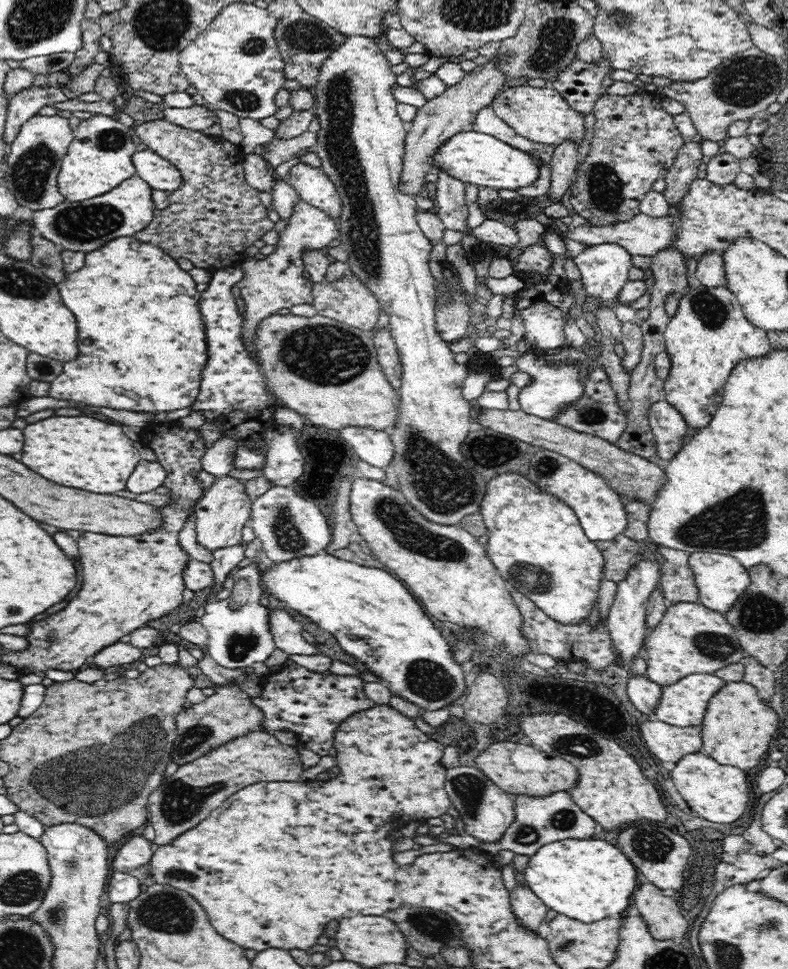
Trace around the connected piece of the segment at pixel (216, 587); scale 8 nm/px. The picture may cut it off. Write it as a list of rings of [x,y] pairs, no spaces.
[[[234,544],[234,546],[213,551],[214,560],[210,562],[210,567],[214,571],[214,582],[212,582],[212,592],[208,595],[207,602],[218,601],[216,593],[224,589],[222,583],[227,575],[246,562],[244,550],[242,544]]]

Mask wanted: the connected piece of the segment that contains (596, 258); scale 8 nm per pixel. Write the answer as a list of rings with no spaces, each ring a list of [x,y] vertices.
[[[616,243],[590,245],[574,259],[580,270],[587,300],[616,302],[617,292],[628,280],[632,255]]]

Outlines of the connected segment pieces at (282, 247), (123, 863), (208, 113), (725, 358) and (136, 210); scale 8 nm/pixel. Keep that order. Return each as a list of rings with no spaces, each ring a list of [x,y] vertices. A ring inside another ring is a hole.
[[[300,199],[293,206],[287,225],[275,244],[274,252],[261,261],[243,260],[240,265],[243,268],[244,276],[237,282],[237,286],[240,287],[241,297],[246,305],[245,320],[242,322],[242,341],[246,351],[251,354],[257,353],[254,342],[256,330],[265,317],[276,314],[282,308],[296,306],[296,304],[313,304],[312,286],[314,282],[307,276],[304,264],[301,263],[303,253],[312,250],[326,250],[328,244],[339,235],[339,225],[336,219]]]
[[[142,835],[130,837],[118,849],[112,862],[112,872],[113,870],[126,872],[128,868],[140,868],[141,865],[146,866],[153,855],[153,849],[153,842],[148,841]]]
[[[192,105],[188,108],[172,108],[166,106],[163,110],[163,118],[172,124],[180,125],[193,131],[203,131],[214,126],[218,121],[212,108],[200,105]]]
[[[701,283],[696,288],[687,288],[681,296],[676,314],[665,326],[663,337],[665,350],[671,358],[671,369],[663,388],[665,400],[682,414],[689,429],[696,430],[706,428],[712,421],[723,400],[724,383],[735,364],[748,357],[764,355],[771,348],[767,332],[746,319],[736,295],[727,285],[708,287]]]
[[[134,174],[110,192],[96,196],[96,199],[83,202],[65,201],[54,208],[34,211],[32,220],[34,230],[61,250],[92,252],[116,237],[135,235],[153,219],[156,208],[152,190],[153,188],[142,177]]]

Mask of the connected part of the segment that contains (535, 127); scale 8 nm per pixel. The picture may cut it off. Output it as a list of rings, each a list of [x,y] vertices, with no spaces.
[[[529,85],[509,87],[498,93],[490,105],[506,124],[532,141],[552,144],[556,148],[562,141],[574,139],[578,148],[584,136],[584,114],[574,111],[550,85],[542,88]]]

